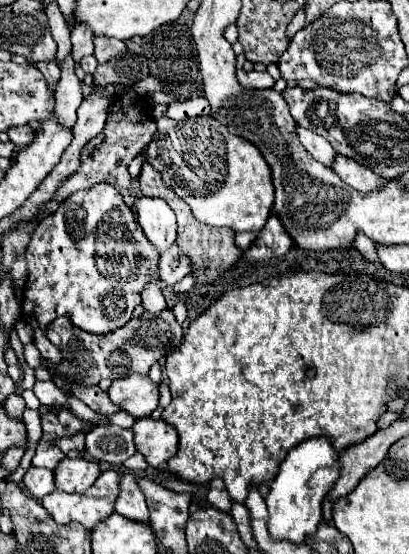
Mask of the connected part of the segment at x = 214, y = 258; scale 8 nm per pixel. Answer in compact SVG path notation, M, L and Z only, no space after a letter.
M149 164L143 166L143 172L141 172L141 176L139 176L139 184L141 184L141 192L143 192L145 196L159 196L159 198L163 198L163 200L173 208L173 212L177 214L177 224L179 224L177 244L181 246L183 254L189 256L189 260L191 260L191 264L193 264L193 272L197 274L197 282L215 280L219 274L227 272L229 268L233 268L233 266L241 260L243 252L237 250L237 246L235 246L235 242L233 242L235 232L233 232L231 228L215 228L215 226L205 226L205 224L201 224L201 222L197 222L197 220L193 218L189 206L187 206L181 198L177 198L173 190L169 190L169 188L165 186L165 182L161 180L159 172L153 170L153 166L149 166Z

